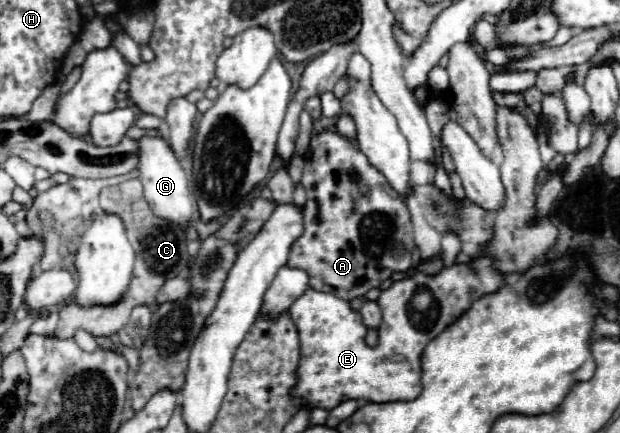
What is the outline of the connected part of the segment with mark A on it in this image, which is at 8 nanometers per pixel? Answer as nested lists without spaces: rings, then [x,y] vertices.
[[[325,130],[325,132],[319,132],[311,138],[311,146],[309,146],[309,152],[305,156],[305,170],[303,170],[303,178],[301,178],[305,190],[307,190],[307,202],[305,202],[305,232],[303,236],[293,244],[291,248],[291,256],[289,256],[289,266],[297,266],[297,268],[303,268],[309,272],[309,286],[315,288],[315,290],[321,290],[321,292],[331,292],[343,300],[353,300],[353,298],[359,298],[359,296],[365,296],[371,288],[379,288],[383,280],[387,280],[393,272],[407,272],[413,264],[413,226],[411,226],[411,218],[409,218],[409,210],[405,206],[405,200],[387,184],[385,176],[373,168],[367,160],[367,156],[357,148],[357,142],[339,134],[339,132],[331,132],[331,130]]]

